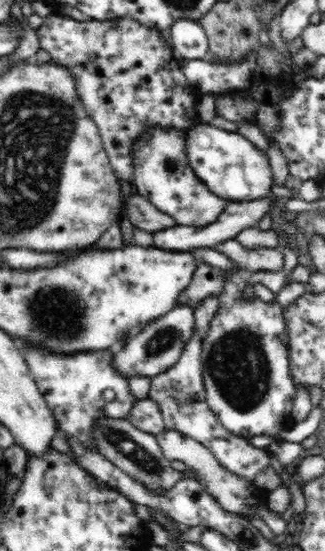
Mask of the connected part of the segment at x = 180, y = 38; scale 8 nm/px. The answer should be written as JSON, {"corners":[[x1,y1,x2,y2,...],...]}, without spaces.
{"corners":[[193,20,175,21,169,40,173,50,183,59,209,60,211,56,207,34,203,26]]}

